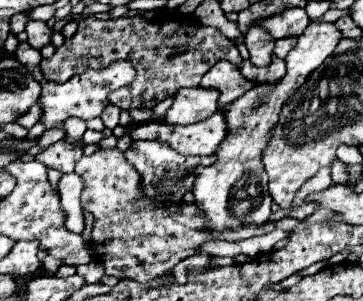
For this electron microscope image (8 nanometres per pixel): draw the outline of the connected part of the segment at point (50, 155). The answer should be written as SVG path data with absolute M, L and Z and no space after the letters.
M61 140L61 142L45 148L35 158L37 158L37 162L43 162L49 168L55 168L61 173L71 173L74 171L76 162L84 154L84 146L82 141L75 145L69 140Z

